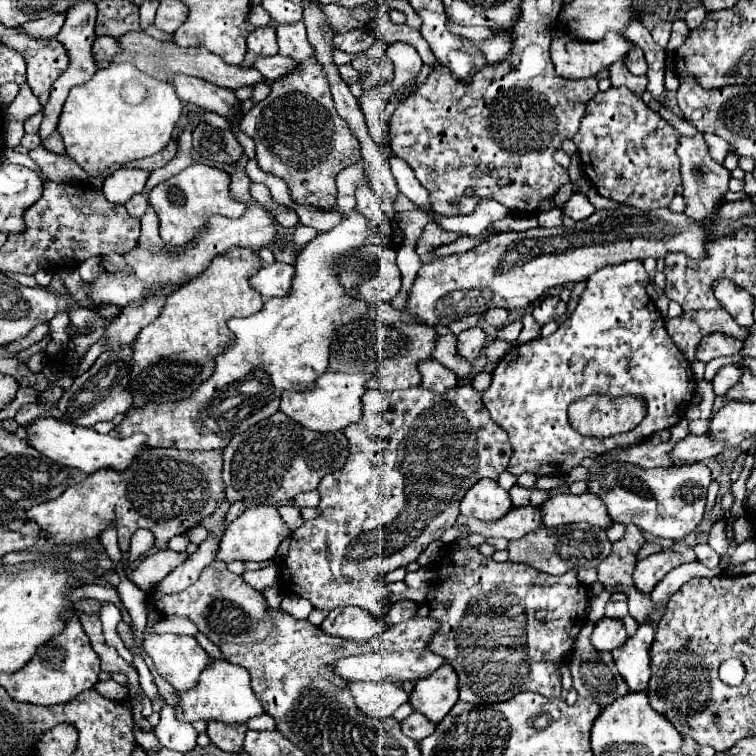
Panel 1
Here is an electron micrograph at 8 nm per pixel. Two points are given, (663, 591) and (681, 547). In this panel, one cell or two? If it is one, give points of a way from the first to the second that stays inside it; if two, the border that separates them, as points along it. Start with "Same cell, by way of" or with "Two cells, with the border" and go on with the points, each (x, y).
Two cells, with the border (650, 595), (654, 586), (661, 582), (662, 578), (665, 578), (666, 574), (669, 574), (674, 568), (685, 563), (697, 561)

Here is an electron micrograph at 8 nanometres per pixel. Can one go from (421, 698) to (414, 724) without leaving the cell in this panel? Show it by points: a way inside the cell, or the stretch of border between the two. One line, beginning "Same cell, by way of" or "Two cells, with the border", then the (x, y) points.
Two cells, with the border (414, 711), (420, 712), (420, 714), (424, 714), (424, 716), (426, 716), (426, 718), (430, 720), (430, 722), (433, 722), (435, 725)

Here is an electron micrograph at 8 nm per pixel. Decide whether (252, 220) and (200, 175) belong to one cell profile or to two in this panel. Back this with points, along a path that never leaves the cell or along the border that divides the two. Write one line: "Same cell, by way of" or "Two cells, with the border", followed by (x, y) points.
Two cells, with the border (203, 230), (203, 227), (207, 227), (207, 219), (211, 215), (236, 219), (241, 218), (246, 213), (247, 205), (231, 197), (231, 176)

